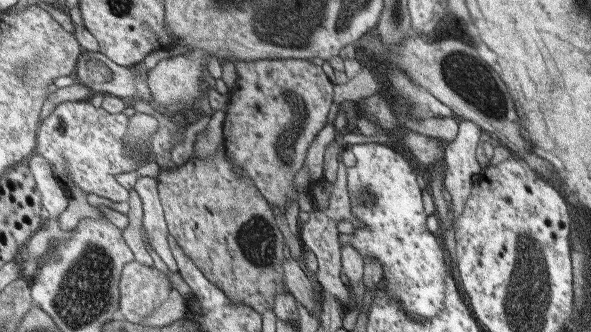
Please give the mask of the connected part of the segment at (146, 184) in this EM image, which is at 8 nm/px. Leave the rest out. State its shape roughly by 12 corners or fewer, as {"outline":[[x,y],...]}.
{"outline":[[138,178],[149,245],[172,272],[181,267],[159,178]]}

